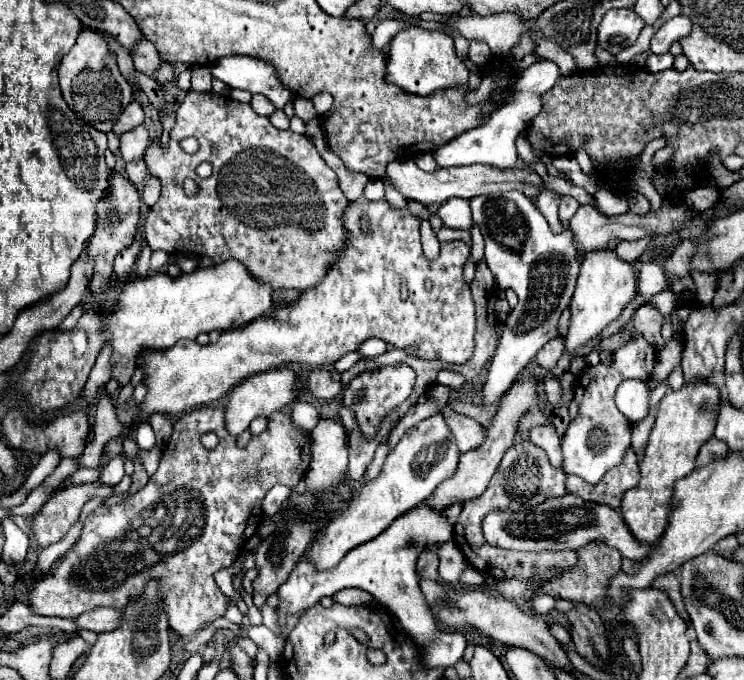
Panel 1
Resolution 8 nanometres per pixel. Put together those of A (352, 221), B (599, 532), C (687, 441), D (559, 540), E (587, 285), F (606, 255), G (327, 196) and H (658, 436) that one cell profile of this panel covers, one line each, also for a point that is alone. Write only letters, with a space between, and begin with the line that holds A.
A
B D
C H
E F
G

